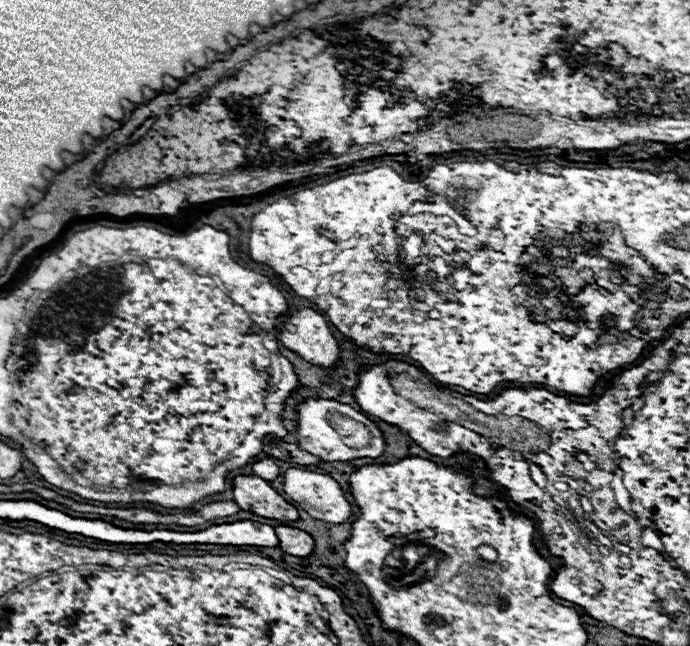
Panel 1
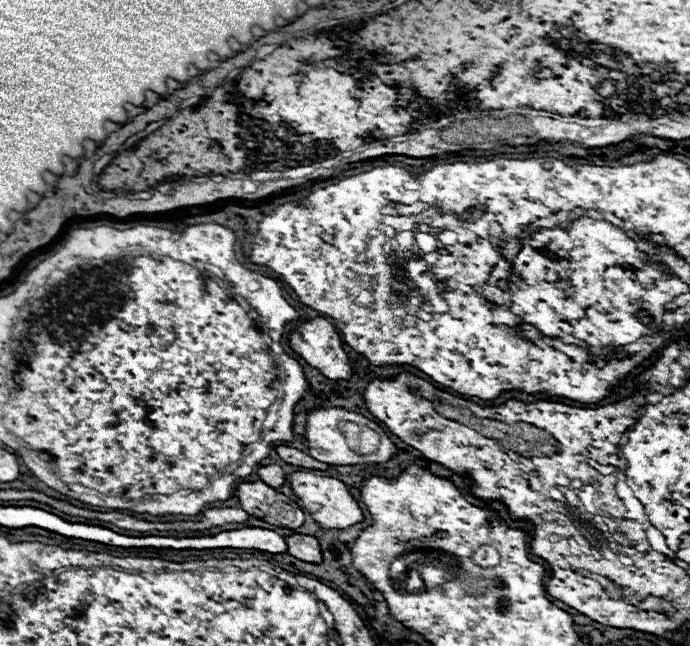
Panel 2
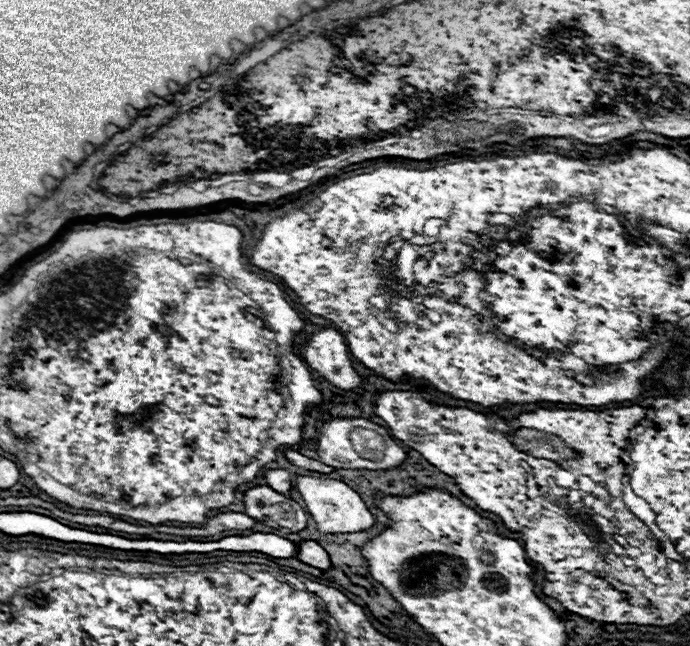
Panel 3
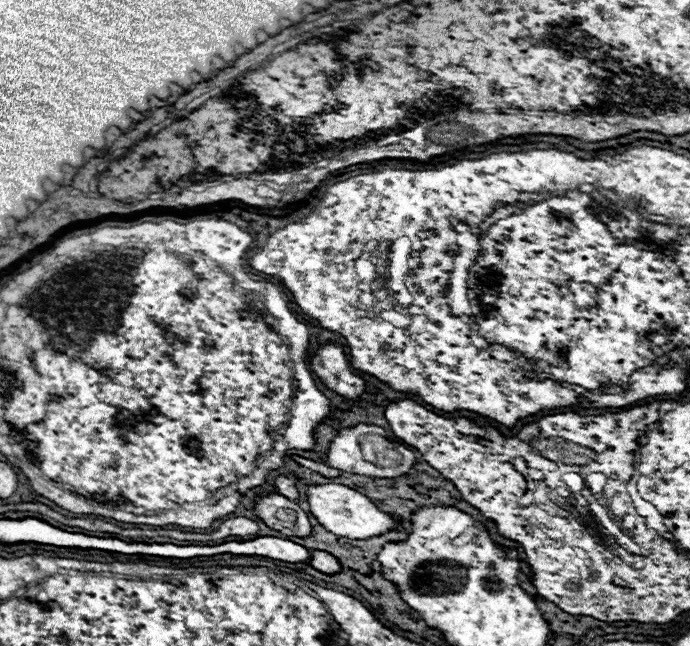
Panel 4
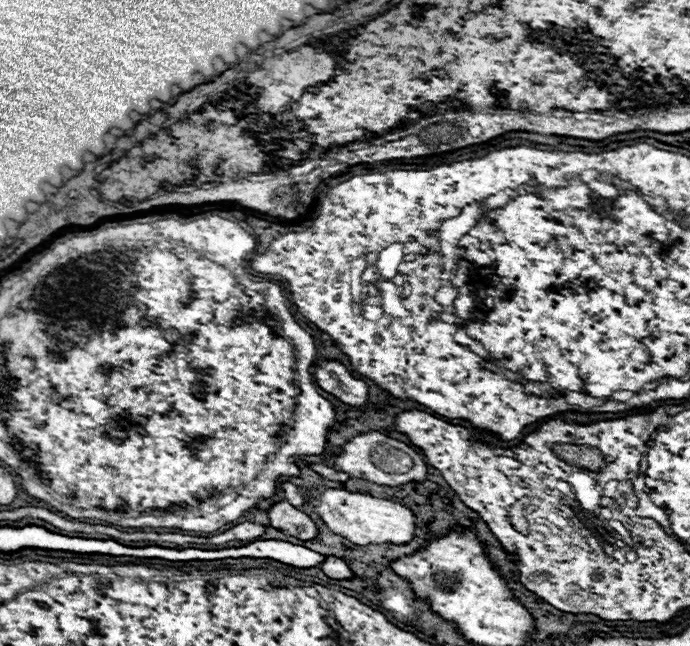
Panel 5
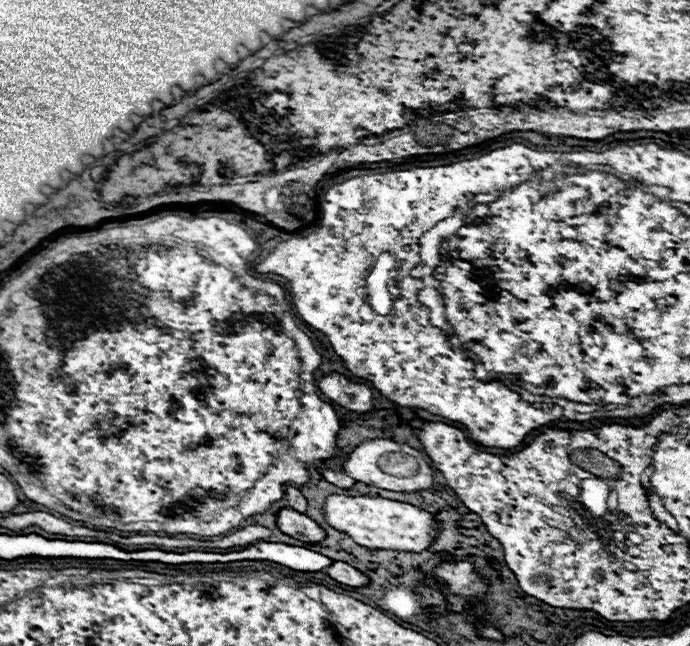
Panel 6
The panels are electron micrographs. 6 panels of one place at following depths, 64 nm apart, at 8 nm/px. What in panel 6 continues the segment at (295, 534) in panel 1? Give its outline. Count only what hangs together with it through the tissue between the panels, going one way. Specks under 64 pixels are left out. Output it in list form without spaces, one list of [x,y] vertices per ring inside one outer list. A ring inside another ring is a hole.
[[[332,562],[332,568],[328,568],[326,572],[328,572],[330,578],[334,578],[342,584],[348,584],[348,586],[368,584],[368,578],[362,572],[358,572],[356,568],[352,568],[350,564],[346,564],[346,562]]]

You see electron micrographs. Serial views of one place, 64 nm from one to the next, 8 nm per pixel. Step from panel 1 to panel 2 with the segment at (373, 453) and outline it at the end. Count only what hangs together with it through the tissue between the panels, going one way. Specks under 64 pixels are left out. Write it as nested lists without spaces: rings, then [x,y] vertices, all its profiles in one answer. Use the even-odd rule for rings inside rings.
[[[312,408],[308,412],[308,418],[306,418],[306,434],[304,436],[306,436],[306,442],[308,442],[308,450],[306,452],[312,458],[316,458],[320,462],[326,462],[326,464],[338,464],[338,466],[352,466],[352,464],[364,464],[364,462],[384,464],[384,462],[388,462],[396,454],[396,446],[388,440],[388,436],[382,432],[382,428],[376,422],[364,418],[358,412],[346,410],[346,408]],[[338,420],[358,422],[358,424],[364,424],[364,426],[376,430],[380,434],[380,446],[378,446],[378,450],[374,454],[358,454],[358,452],[350,450],[348,444],[346,444],[346,440],[344,440],[344,436],[342,436],[342,432],[338,430]]]

